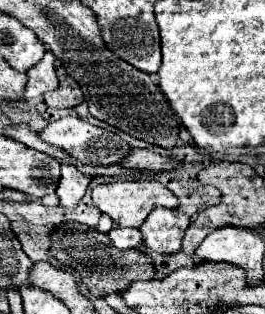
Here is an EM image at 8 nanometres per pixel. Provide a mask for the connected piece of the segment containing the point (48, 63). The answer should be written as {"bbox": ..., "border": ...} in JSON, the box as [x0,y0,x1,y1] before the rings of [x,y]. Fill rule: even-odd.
{"bbox":[21,52,59,100],"border":[[[47,52],[37,66],[27,70],[27,78],[29,82],[25,88],[25,98],[21,100],[33,100],[33,98],[43,96],[49,90],[55,90],[59,86],[57,76],[55,76],[55,56]]]}

